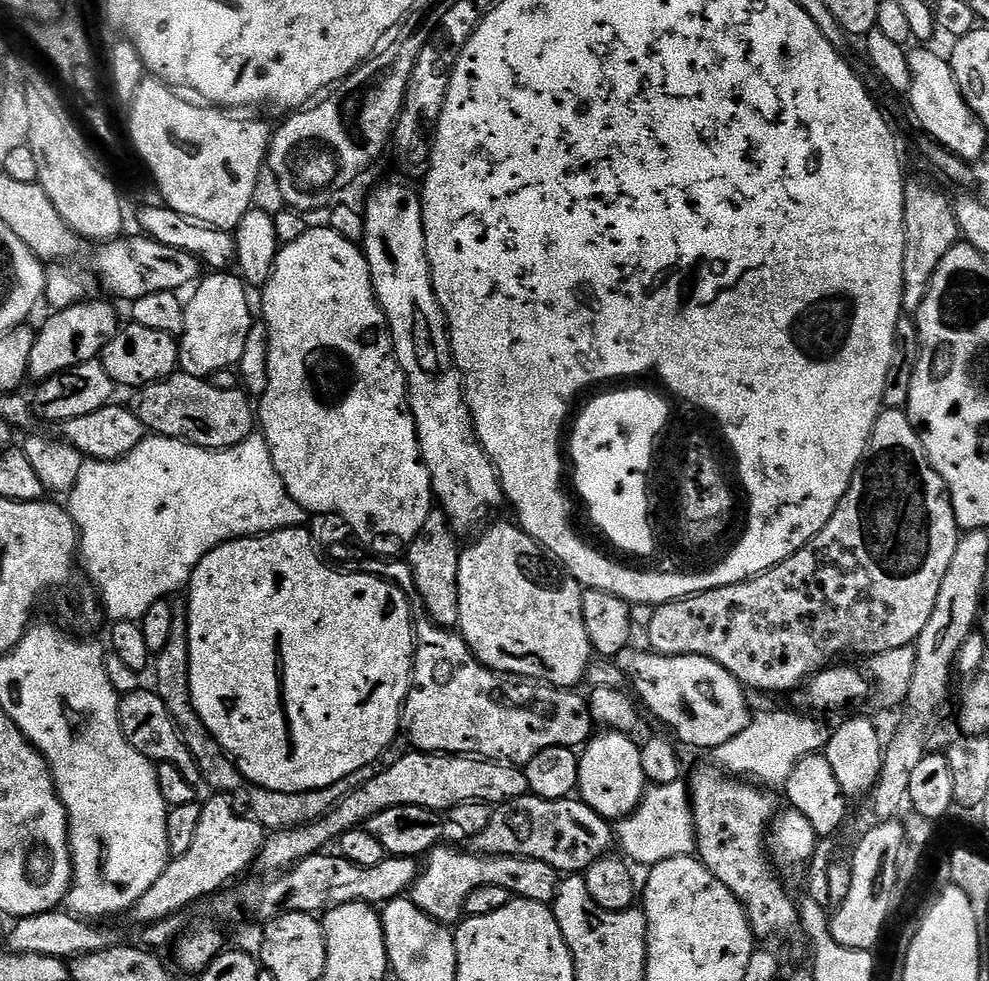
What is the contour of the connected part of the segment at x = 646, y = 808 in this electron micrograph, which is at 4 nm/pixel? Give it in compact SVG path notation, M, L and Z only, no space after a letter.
M678 779L669 784L651 785L635 810L615 825L614 836L618 848L625 853L620 852L633 865L651 866L670 858L693 855L696 852L696 823L692 817L692 801L687 783Z

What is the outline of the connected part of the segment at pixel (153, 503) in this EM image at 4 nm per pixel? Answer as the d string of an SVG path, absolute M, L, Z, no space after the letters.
M253 434L246 437L238 446L217 450L214 448L199 448L196 444L189 444L187 440L171 440L169 436L145 435L144 441L130 454L120 460L90 460L85 459L78 473L78 480L70 495L67 497L66 507L72 513L72 520L76 524L78 533L78 560L89 580L92 581L99 599L102 601L103 611L111 617L111 621L141 621L150 606L160 600L171 597L181 590L187 589L192 572L202 562L202 558L210 550L222 546L231 540L242 540L246 536L259 536L266 532L276 532L280 528L298 528L307 525L310 514L286 490L278 470L274 466L274 458L270 454L268 444L263 435Z

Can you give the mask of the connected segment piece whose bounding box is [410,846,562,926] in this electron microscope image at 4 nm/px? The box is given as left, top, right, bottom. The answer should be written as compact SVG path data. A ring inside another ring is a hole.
M437 846L427 853L416 883L410 889L410 898L430 918L439 924L452 926L464 916L464 903L478 886L502 886L513 897L551 905L560 888L561 873L546 862L521 856L485 856L475 850L463 852L460 848Z

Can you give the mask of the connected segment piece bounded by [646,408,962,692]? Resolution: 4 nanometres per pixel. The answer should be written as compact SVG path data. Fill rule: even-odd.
M884 408L872 427L872 433L868 439L868 451L861 458L860 465L856 467L856 473L842 502L838 502L830 522L826 522L823 530L809 544L802 546L802 550L798 550L790 558L786 558L778 566L774 566L761 576L745 580L743 584L706 590L669 604L655 605L652 609L650 622L646 626L647 647L663 656L701 656L707 660L718 662L718 666L722 666L748 690L757 688L760 692L788 692L791 688L798 687L800 683L801 687L817 672L829 667L833 662L839 661L836 660L839 656L871 658L886 650L898 650L907 644L915 645L926 622L930 622L930 614L934 614L934 602L938 602L938 586L942 586L942 578L946 578L950 558L954 558L954 546L958 546L961 535L962 529L956 522L952 499L948 497L944 479L930 466L916 425L912 423L907 411L898 408Z

